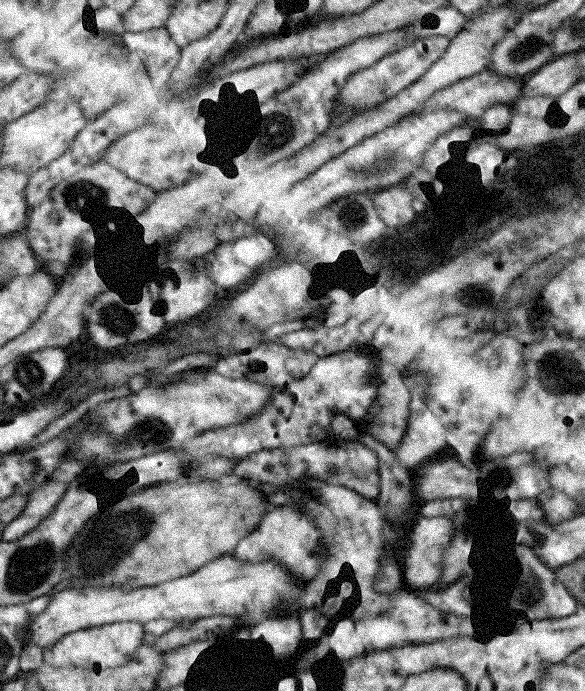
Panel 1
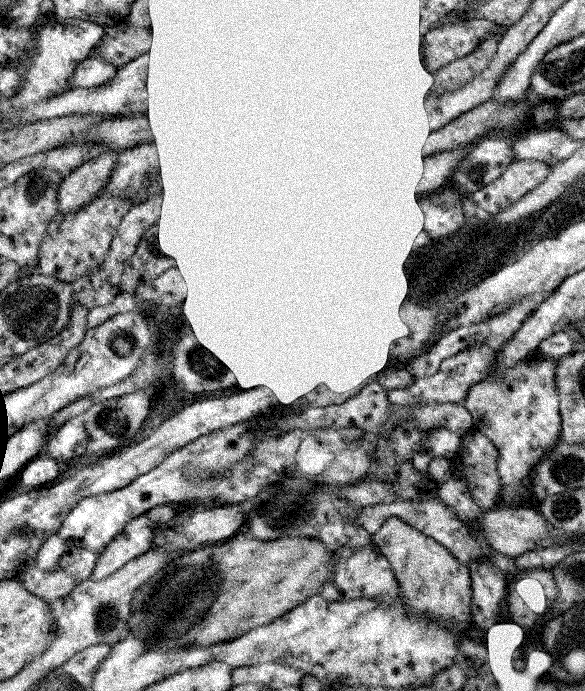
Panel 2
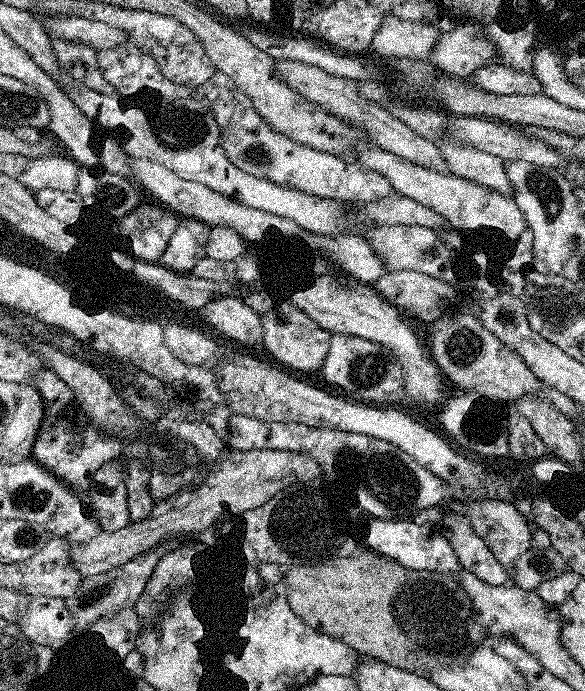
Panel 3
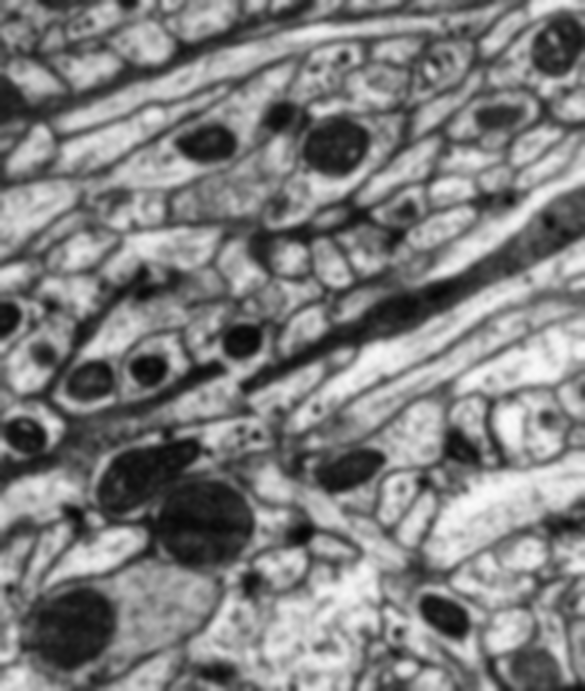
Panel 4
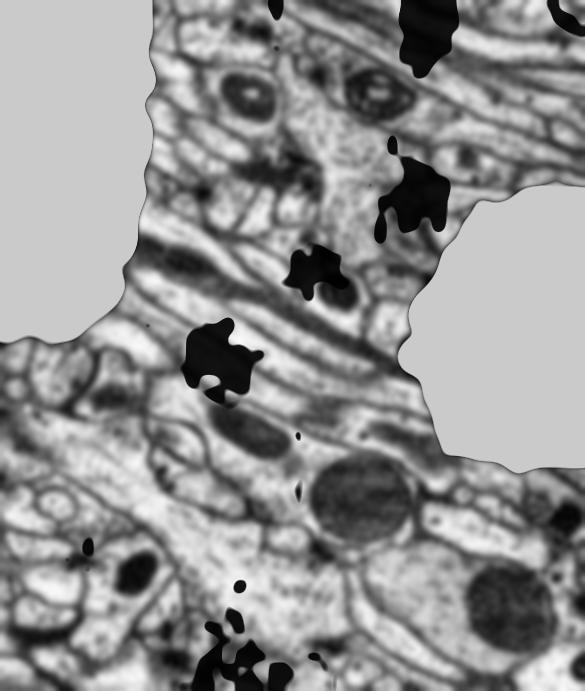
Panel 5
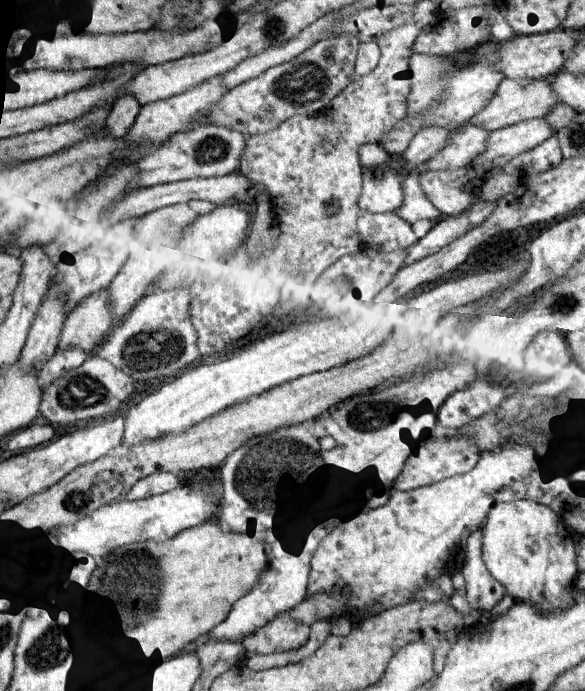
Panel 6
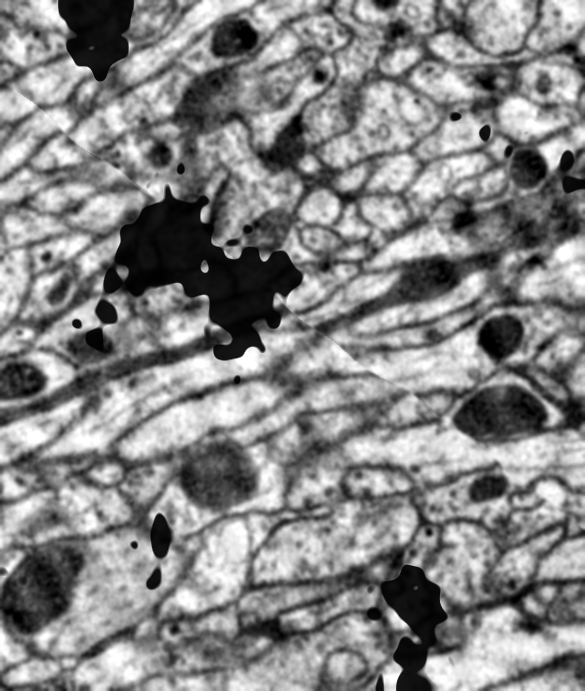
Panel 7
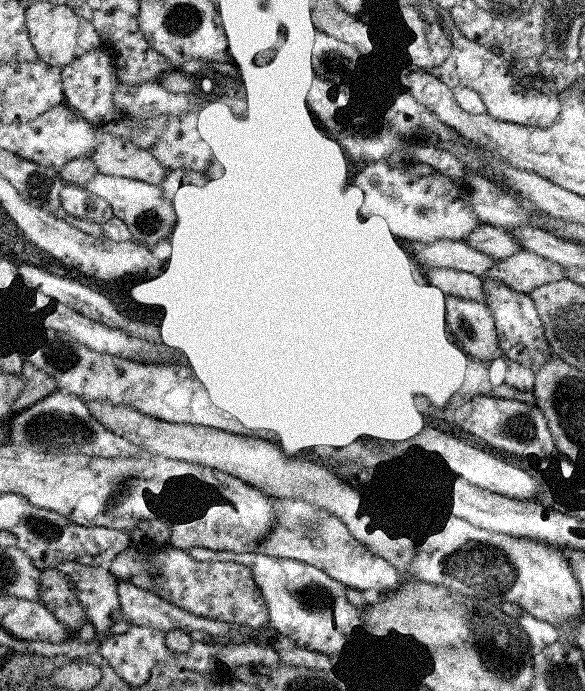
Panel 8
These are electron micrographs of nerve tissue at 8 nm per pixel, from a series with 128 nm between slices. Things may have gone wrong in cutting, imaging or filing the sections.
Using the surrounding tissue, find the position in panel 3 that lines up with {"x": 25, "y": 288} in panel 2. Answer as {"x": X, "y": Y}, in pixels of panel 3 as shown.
{"x": 557, "y": 288}

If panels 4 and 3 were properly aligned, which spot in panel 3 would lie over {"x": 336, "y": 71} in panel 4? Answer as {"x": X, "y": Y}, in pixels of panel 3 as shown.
{"x": 178, "y": 53}

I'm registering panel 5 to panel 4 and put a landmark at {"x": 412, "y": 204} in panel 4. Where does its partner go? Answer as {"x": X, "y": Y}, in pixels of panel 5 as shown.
{"x": 170, "y": 155}

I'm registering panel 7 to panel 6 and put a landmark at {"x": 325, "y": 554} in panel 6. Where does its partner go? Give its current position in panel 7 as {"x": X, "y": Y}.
{"x": 261, "y": 559}

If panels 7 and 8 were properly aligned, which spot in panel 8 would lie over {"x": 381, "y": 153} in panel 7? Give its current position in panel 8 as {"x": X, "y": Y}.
{"x": 183, "y": 173}

